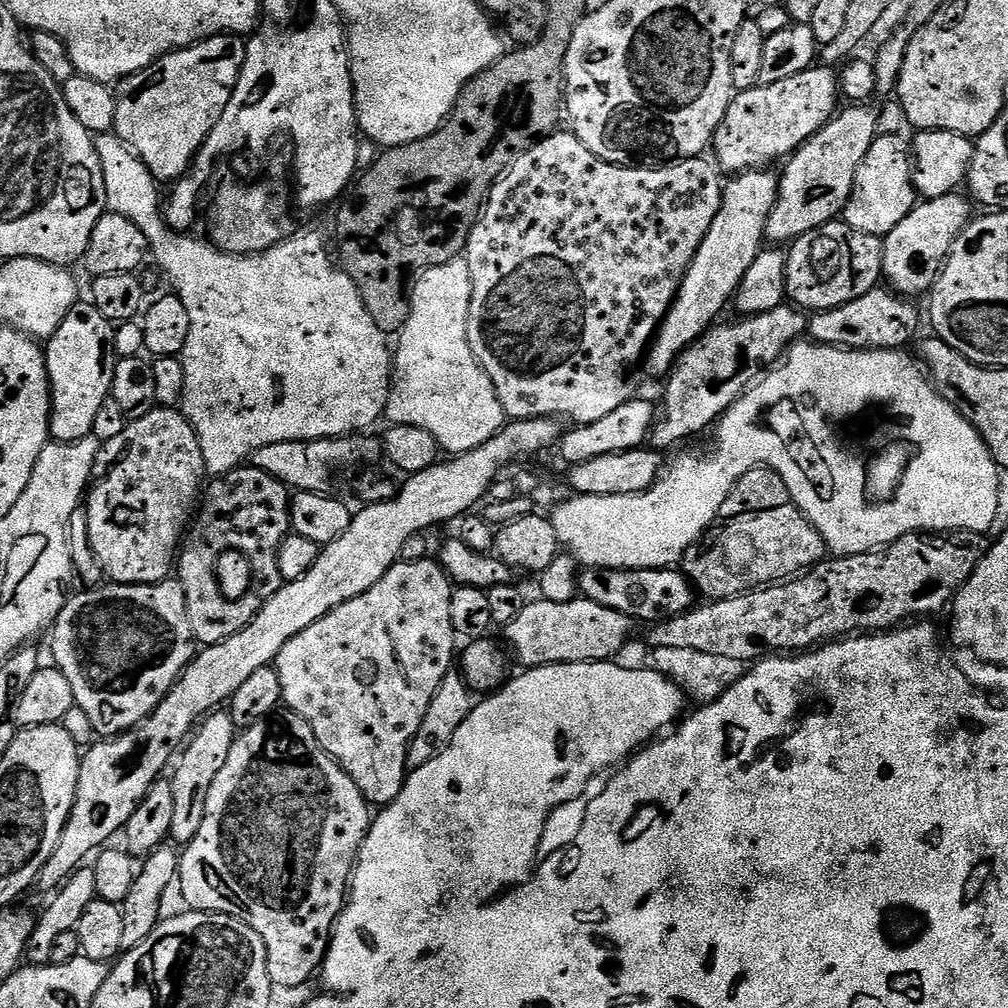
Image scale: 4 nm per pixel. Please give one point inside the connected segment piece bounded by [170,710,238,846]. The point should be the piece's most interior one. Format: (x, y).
(209, 745)

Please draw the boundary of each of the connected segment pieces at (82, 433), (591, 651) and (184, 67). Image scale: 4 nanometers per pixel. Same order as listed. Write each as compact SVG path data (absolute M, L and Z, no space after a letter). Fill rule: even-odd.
M80 302L70 310L70 314L66 314L62 326L58 326L58 330L47 341L48 383L52 386L50 436L53 441L61 444L77 444L92 435L94 417L102 407L102 402L106 402L106 398L112 394L114 370L118 359L115 336L113 321L107 320L90 302Z
M543 598L533 599L506 626L507 647L524 663L525 669L541 668L547 664L587 664L608 662L624 648L634 628L634 622L618 610L606 610L598 602L577 598L570 602L550 602Z
M239 35L207 36L205 40L166 54L161 60L155 60L146 70L119 81L115 89L115 135L127 142L128 147L140 157L140 161L152 171L156 181L175 182L188 174L204 139L211 134L214 126L218 126L222 114L226 114L226 106L230 106L230 98L234 94L247 57L247 43Z

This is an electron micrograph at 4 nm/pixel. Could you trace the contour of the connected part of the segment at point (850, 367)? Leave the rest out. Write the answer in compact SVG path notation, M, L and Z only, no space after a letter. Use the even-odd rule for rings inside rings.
M815 342L804 343L793 344L782 362L777 363L759 382L753 383L744 396L738 398L738 402L734 402L734 406L730 406L730 410L720 417L714 428L716 444L710 445L705 452L696 452L693 456L682 457L673 468L671 465L661 475L650 490L642 494L626 494L610 498L573 495L572 500L558 505L553 512L550 512L550 519L560 539L561 549L567 550L575 557L577 565L584 568L667 568L679 565L684 559L684 551L717 523L722 502L726 502L730 490L734 490L742 474L755 468L773 468L778 474L782 474L782 482L786 482L790 490L792 503L807 516L818 530L818 534L822 534L827 551L836 556L853 556L879 550L911 532L987 533L988 527L995 522L996 515L1000 512L1001 469L988 447L984 445L983 438L974 430L971 422L939 392L926 375L919 359L915 355L907 356L907 351L894 348L853 350L831 348Z

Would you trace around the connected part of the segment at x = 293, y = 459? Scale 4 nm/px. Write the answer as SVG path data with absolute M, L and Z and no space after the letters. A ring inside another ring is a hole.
M353 434L350 436L335 436L332 440L310 440L310 441L303 441L303 440L295 440L294 442L278 442L274 446L262 446L262 450L258 450L254 453L252 457L250 457L250 464L251 467L257 468L258 470L262 470L266 474L270 474L274 478L278 478L281 482L288 485L289 489L292 490L299 490L302 492L324 492L327 489L328 479L332 476L332 464L364 464L360 466L368 466L371 460L380 460L382 456L382 444L379 439L371 440L368 437L368 434Z

